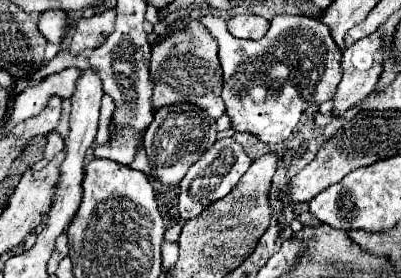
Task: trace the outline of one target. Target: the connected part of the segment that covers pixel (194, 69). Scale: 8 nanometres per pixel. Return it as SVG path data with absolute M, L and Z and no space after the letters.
M187 16L183 30L177 30L151 46L149 74L153 82L153 112L157 112L159 106L171 106L175 102L191 102L203 108L213 120L217 120L225 112L221 100L223 74L217 58L217 42L195 18Z

